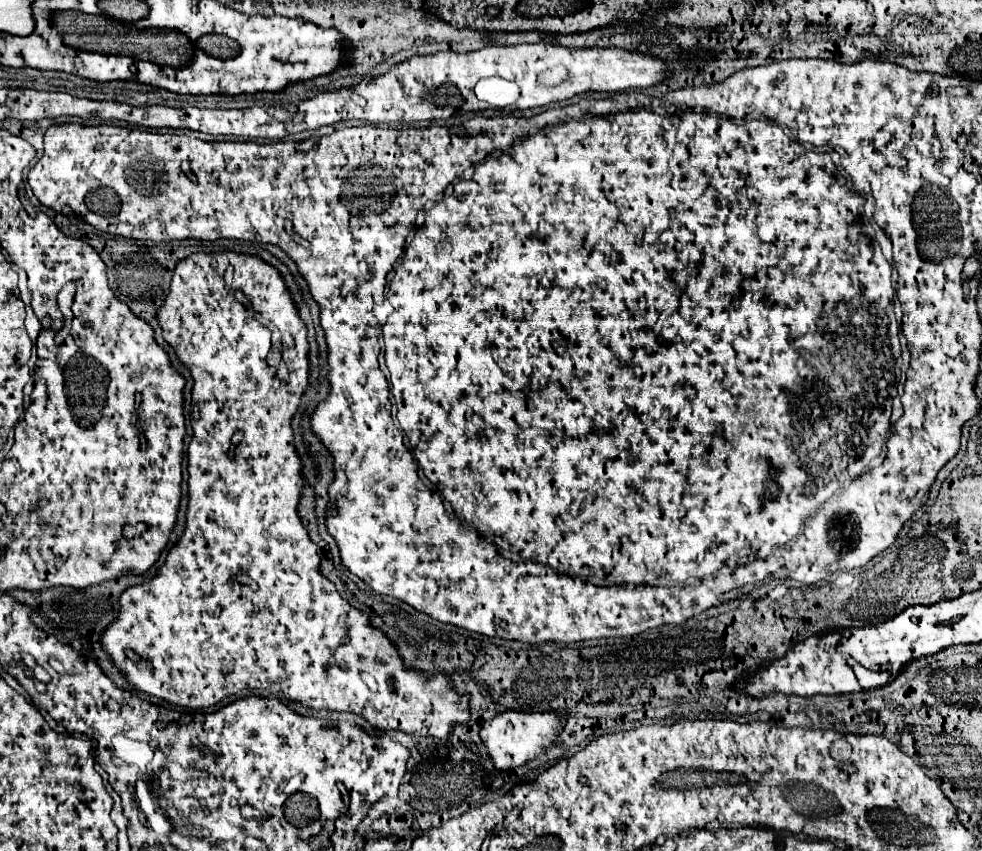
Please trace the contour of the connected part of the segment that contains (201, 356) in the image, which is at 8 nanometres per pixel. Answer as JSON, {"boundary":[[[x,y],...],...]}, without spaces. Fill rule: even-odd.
{"boundary":[[[193,253],[187,259],[179,261],[173,281],[171,293],[167,295],[163,307],[159,309],[159,325],[163,329],[165,341],[175,349],[177,357],[191,369],[195,379],[193,385],[193,407],[199,411],[199,417],[191,421],[193,439],[189,445],[189,509],[187,509],[187,527],[177,541],[177,545],[167,555],[167,565],[159,569],[159,573],[143,585],[129,587],[121,595],[121,613],[117,621],[105,629],[103,647],[111,655],[113,663],[123,671],[127,681],[147,695],[159,697],[179,707],[205,709],[225,695],[235,695],[247,689],[267,691],[271,695],[287,697],[291,701],[299,701],[311,709],[331,709],[331,711],[349,711],[363,715],[373,727],[381,731],[403,731],[409,735],[431,735],[439,739],[447,739],[455,723],[469,721],[469,695],[457,695],[449,675],[437,673],[433,677],[421,675],[401,661],[397,649],[389,643],[389,639],[369,625],[369,617],[349,603],[335,591],[335,585],[329,583],[319,573],[319,553],[315,543],[309,539],[307,529],[301,525],[297,515],[297,501],[303,487],[301,477],[301,459],[293,449],[293,431],[291,417],[297,411],[299,399],[309,385],[309,343],[305,323],[297,315],[297,307],[279,275],[279,271],[267,265],[261,257],[241,255],[241,253]]]}

